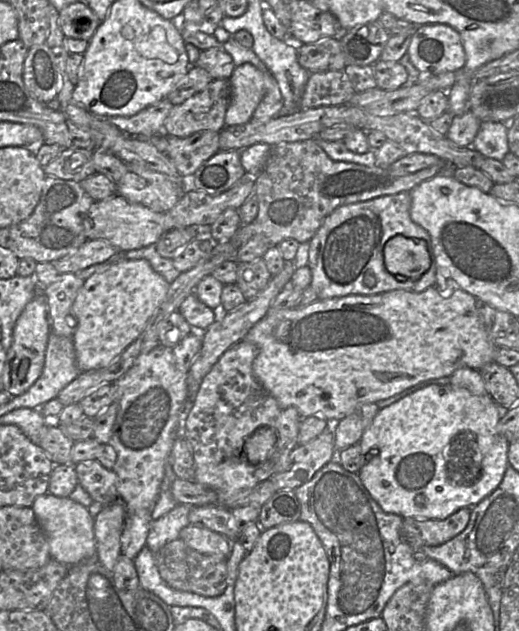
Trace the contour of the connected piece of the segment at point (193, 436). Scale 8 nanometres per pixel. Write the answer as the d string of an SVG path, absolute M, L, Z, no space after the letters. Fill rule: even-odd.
M245 340L228 349L203 378L184 421L183 436L189 442L194 457L194 481L213 489L218 495L217 504L229 510L237 508L235 501L239 492L250 490L284 471L291 452L298 445L302 417L293 407L281 407L257 380L253 361L258 353L258 347ZM263 426L276 430L276 447L265 462L252 465L243 452L243 446L245 440Z

